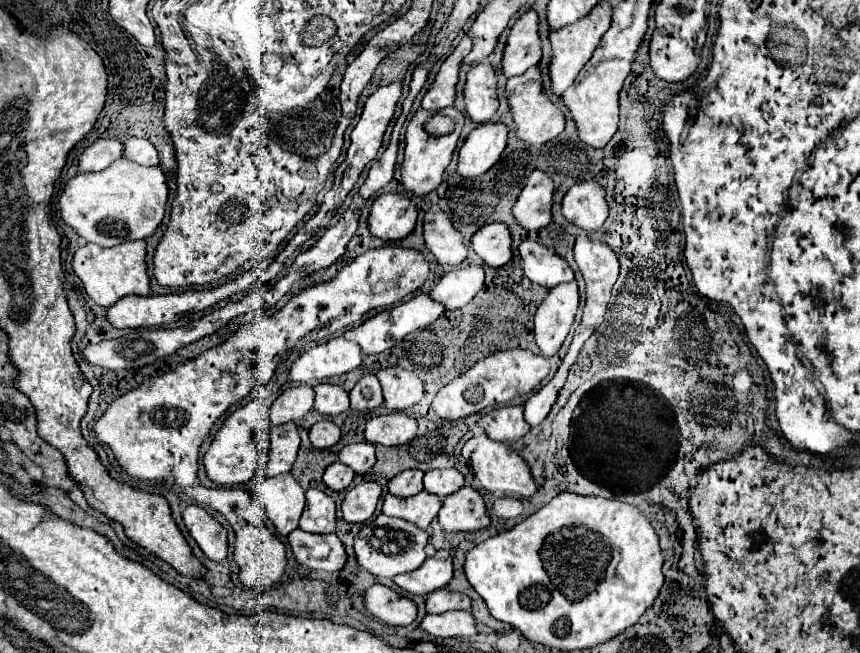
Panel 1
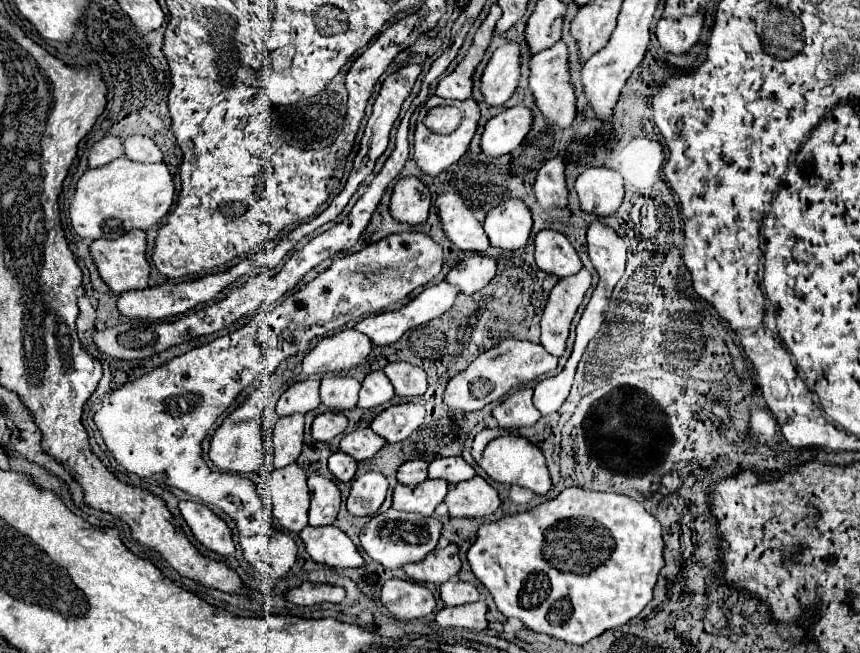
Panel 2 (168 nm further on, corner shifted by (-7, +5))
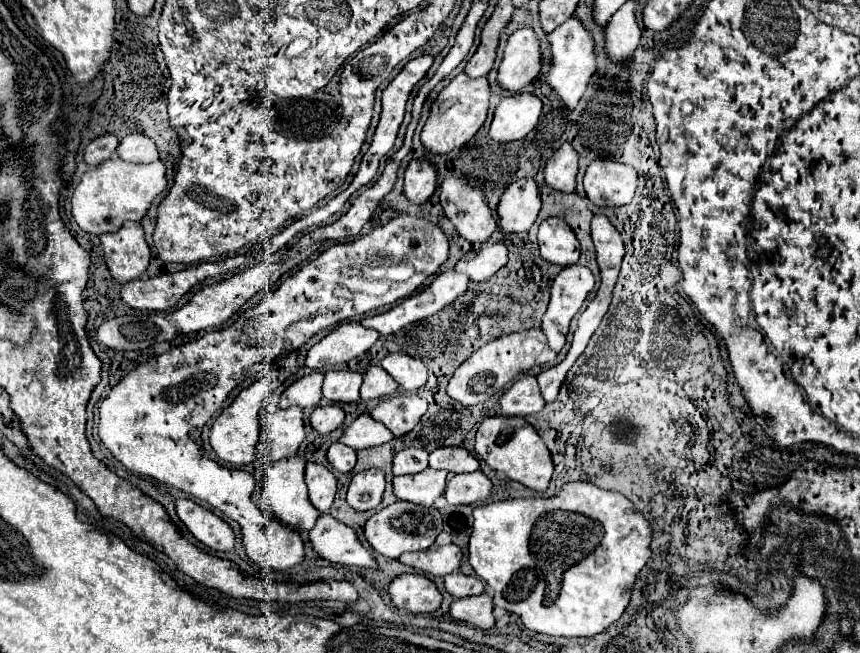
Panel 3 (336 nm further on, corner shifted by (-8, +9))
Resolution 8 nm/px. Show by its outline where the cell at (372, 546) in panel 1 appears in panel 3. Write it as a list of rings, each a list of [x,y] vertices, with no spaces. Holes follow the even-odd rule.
[[[397,500],[395,504],[385,506],[383,510],[379,510],[377,514],[373,514],[367,520],[365,538],[373,546],[375,552],[379,552],[385,558],[397,560],[405,552],[417,552],[417,550],[425,550],[425,548],[433,546],[441,528],[443,528],[443,520],[441,520],[439,510],[423,508],[423,506],[413,504],[413,502]]]

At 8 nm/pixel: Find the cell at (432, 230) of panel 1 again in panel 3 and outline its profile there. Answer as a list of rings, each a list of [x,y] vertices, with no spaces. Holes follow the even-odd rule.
[[[445,178],[439,192],[445,216],[453,222],[459,236],[473,244],[485,244],[497,230],[495,214],[489,210],[487,200],[479,188],[469,186],[459,178]]]

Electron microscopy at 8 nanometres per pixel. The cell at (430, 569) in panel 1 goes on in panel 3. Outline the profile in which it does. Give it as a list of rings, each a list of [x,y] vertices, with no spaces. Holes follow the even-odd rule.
[[[457,544],[447,546],[431,546],[421,552],[407,552],[399,560],[419,572],[431,574],[431,576],[447,576],[459,570],[461,564],[461,548]]]

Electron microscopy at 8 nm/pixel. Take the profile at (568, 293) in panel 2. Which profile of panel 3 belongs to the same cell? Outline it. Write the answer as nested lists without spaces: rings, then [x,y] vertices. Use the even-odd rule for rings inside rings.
[[[573,264],[573,266],[567,266],[563,268],[557,278],[553,280],[553,286],[551,286],[551,300],[549,300],[549,306],[547,306],[547,312],[543,316],[543,334],[547,336],[547,342],[549,342],[549,348],[559,352],[565,344],[565,336],[569,332],[569,322],[571,318],[579,312],[579,308],[583,306],[587,294],[593,290],[595,286],[595,280],[593,280],[593,274],[587,266],[581,266],[581,264]]]

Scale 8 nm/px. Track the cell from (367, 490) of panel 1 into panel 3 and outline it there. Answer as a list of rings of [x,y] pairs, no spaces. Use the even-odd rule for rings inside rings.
[[[369,468],[351,478],[347,502],[355,510],[373,510],[381,504],[385,492],[385,474],[379,468]]]

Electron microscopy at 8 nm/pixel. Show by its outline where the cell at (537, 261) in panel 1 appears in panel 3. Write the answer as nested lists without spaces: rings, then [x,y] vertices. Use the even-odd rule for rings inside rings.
[[[547,218],[541,222],[539,232],[539,250],[541,256],[551,262],[551,264],[559,264],[559,266],[571,266],[579,262],[579,242],[573,234],[573,230],[569,228],[569,224],[561,218]]]

